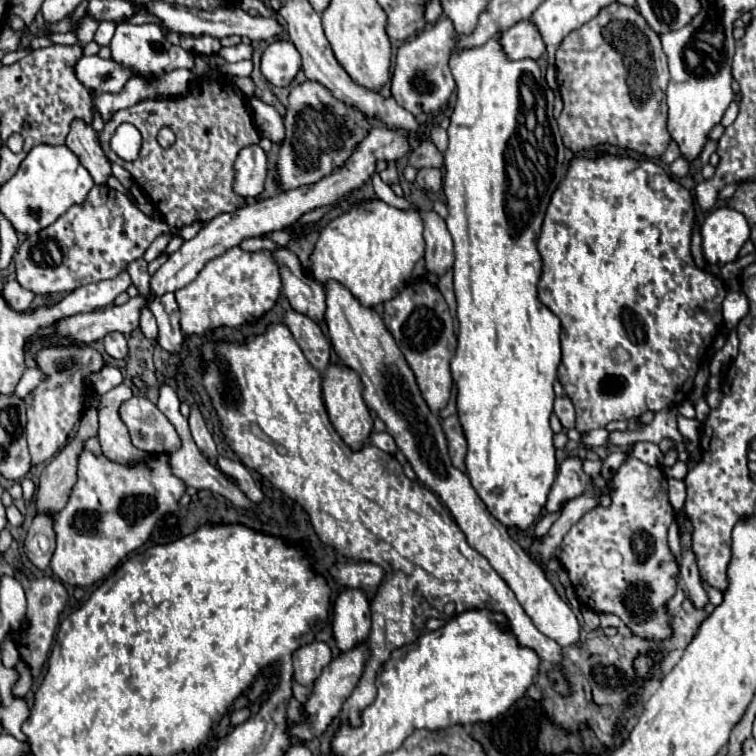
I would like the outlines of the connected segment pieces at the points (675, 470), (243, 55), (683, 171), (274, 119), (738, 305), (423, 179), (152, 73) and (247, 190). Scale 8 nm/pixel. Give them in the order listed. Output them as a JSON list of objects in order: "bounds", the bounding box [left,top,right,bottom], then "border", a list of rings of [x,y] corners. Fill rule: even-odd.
[{"bounds":[664,461,689,480],"border":[[[678,461],[671,468],[665,469],[664,473],[667,478],[675,478],[677,480],[682,480],[686,477],[688,470],[689,469],[687,462]]]},{"bounds":[217,43,253,63],"border":[[[237,43],[237,45],[231,45],[231,47],[221,47],[217,51],[217,55],[229,63],[235,63],[235,61],[241,61],[241,59],[251,59],[251,53],[253,53],[253,47],[251,45],[245,45],[245,43]]]},{"bounds":[669,157,691,177],"border":[[[679,157],[679,159],[675,159],[675,161],[669,165],[671,173],[677,175],[677,177],[685,177],[685,175],[689,173],[689,167],[691,167],[691,163],[689,163],[685,157]]]},{"bounds":[249,97,285,143],"border":[[[249,97],[249,105],[253,109],[253,121],[261,137],[269,137],[273,143],[281,143],[285,137],[285,125],[281,115],[259,97]]]},{"bounds":[723,291,749,329],"border":[[[741,291],[727,293],[727,297],[723,301],[723,319],[725,319],[727,329],[733,329],[747,313],[749,313],[749,301],[747,301],[745,293],[741,293]]]},{"bounds":[415,167,441,191],"border":[[[423,167],[417,171],[417,179],[415,183],[427,191],[441,191],[441,171],[433,169],[433,167]]]},{"bounds":[109,25,194,79],"border":[[[117,25],[115,27],[115,35],[109,43],[111,49],[111,59],[117,61],[119,65],[125,65],[127,69],[133,69],[133,73],[139,73],[147,79],[151,77],[161,77],[173,69],[193,69],[194,55],[183,51],[179,45],[171,45],[165,43],[165,35],[161,33],[161,29],[157,25]]]},{"bounds":[235,145,267,199],"border":[[[259,145],[241,149],[235,161],[235,193],[247,199],[255,199],[263,193],[267,175],[267,157]]]}]

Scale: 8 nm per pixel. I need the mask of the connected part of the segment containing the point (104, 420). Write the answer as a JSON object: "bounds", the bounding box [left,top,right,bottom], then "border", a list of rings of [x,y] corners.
{"bounds":[99,383,147,465],"border":[[[121,383],[101,395],[99,405],[99,443],[103,455],[119,465],[139,465],[147,457],[141,449],[133,447],[129,439],[129,431],[119,417],[119,405],[131,397],[131,389]]]}

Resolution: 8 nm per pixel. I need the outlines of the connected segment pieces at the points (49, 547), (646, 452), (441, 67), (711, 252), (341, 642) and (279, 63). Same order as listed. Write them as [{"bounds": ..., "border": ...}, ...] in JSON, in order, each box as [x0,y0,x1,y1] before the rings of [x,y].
[{"bounds":[25,513,55,569],"border":[[[37,513],[25,539],[25,553],[33,565],[39,569],[47,569],[51,555],[55,549],[55,533],[53,533],[53,515]]]},{"bounds":[633,441,663,465],"border":[[[643,441],[643,443],[635,443],[633,445],[633,455],[649,465],[661,465],[663,463],[663,453],[661,449],[655,445],[655,443],[649,443],[649,441]]]},{"bounds":[391,19,455,115],"border":[[[441,19],[429,31],[421,31],[413,41],[409,39],[399,47],[395,57],[395,71],[391,77],[391,95],[401,107],[411,111],[413,115],[429,115],[447,103],[449,95],[455,91],[455,81],[449,69],[449,53],[453,45],[455,29],[449,19]]]},{"bounds":[701,207,749,267],"border":[[[719,207],[703,221],[701,237],[705,259],[723,267],[725,263],[735,261],[739,249],[749,239],[749,225],[743,213],[731,207]]]},{"bounds":[333,589,371,651],"border":[[[345,589],[335,605],[333,635],[341,651],[349,651],[357,643],[365,641],[371,629],[371,609],[369,599],[363,589]]]},{"bounds":[261,41,301,87],"border":[[[275,41],[263,51],[261,73],[275,87],[287,87],[301,69],[301,55],[291,41]]]}]

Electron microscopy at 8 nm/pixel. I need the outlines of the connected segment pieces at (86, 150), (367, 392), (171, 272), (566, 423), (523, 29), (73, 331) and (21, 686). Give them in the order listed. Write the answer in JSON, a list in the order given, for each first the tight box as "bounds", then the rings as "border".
[{"bounds":[65,121,111,185],"border":[[[73,121],[65,145],[79,157],[81,165],[91,173],[95,185],[105,185],[107,175],[111,173],[111,165],[101,151],[97,133],[85,121]]]},{"bounds":[323,281,581,647],"border":[[[325,281],[323,289],[327,305],[325,323],[327,333],[331,337],[331,345],[337,351],[341,363],[349,365],[353,371],[359,373],[365,387],[363,399],[367,407],[371,407],[387,425],[387,433],[395,439],[397,447],[413,465],[417,479],[441,497],[441,501],[447,505],[457,525],[465,533],[467,543],[475,551],[479,551],[503,577],[525,613],[531,617],[533,625],[543,635],[557,641],[561,647],[577,643],[581,627],[569,605],[557,595],[553,585],[547,581],[543,569],[519,547],[519,543],[509,537],[507,529],[487,511],[469,477],[451,465],[447,453],[447,439],[441,429],[439,417],[431,413],[425,399],[421,397],[421,391],[415,383],[415,375],[407,365],[403,353],[399,351],[393,335],[385,327],[381,315],[373,307],[363,307],[353,297],[353,293],[345,289],[339,281]]]},{"bounds":[151,127,411,295],"border":[[[387,127],[371,129],[367,133],[365,141],[361,141],[361,145],[357,145],[357,149],[349,157],[349,161],[345,161],[345,165],[341,169],[337,169],[337,173],[329,173],[329,177],[323,177],[317,185],[305,185],[305,187],[289,189],[289,191],[285,191],[281,195],[275,195],[271,199],[261,199],[257,203],[251,203],[251,205],[247,205],[243,209],[237,209],[233,213],[223,213],[223,215],[215,217],[213,221],[205,223],[201,227],[201,231],[193,239],[185,241],[181,245],[181,249],[177,253],[173,253],[167,259],[165,265],[159,267],[159,271],[151,279],[151,293],[153,295],[163,295],[167,291],[177,291],[177,289],[185,287],[187,283],[191,283],[207,261],[211,261],[213,257],[219,257],[221,253],[237,247],[243,239],[261,237],[265,233],[289,227],[301,215],[305,215],[305,213],[309,213],[313,209],[319,209],[319,207],[333,205],[345,193],[349,193],[353,189],[359,189],[365,181],[371,179],[371,175],[375,173],[375,161],[379,161],[379,159],[397,161],[399,157],[407,155],[409,149],[411,147],[409,147],[409,141],[407,141],[403,131],[387,129]]]},{"bounds":[555,397,575,429],"border":[[[569,397],[555,399],[555,413],[565,429],[571,429],[575,425],[575,409],[573,409],[573,403]]]},{"bounds":[501,19,545,59],"border":[[[529,19],[517,21],[511,29],[507,29],[501,37],[501,45],[511,59],[539,59],[545,53],[545,43],[541,41],[541,33]]]},{"bounds":[55,297,145,345],"border":[[[145,297],[129,299],[125,305],[109,305],[99,311],[91,313],[79,313],[65,319],[59,319],[55,323],[55,333],[59,337],[67,337],[77,343],[91,345],[93,341],[103,339],[111,331],[131,333],[139,327],[139,309],[145,307]]]},{"bounds":[13,661,31,697],"border":[[[23,661],[17,663],[17,671],[19,671],[21,677],[19,677],[19,681],[17,681],[13,693],[19,695],[19,697],[23,697],[23,695],[29,691],[29,687],[31,687],[31,673],[29,673],[29,667],[27,667]]]}]

